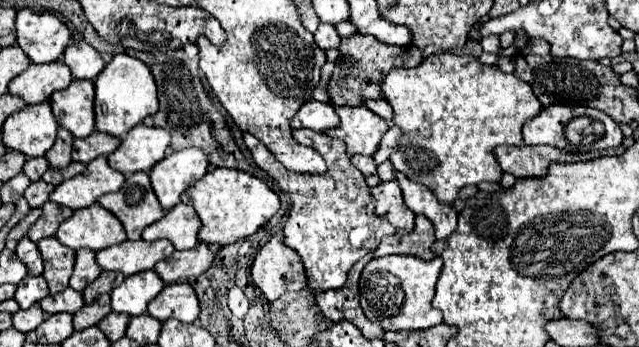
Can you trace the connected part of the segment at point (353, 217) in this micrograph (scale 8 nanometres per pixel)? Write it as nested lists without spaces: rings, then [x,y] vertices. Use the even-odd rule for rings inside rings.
[[[294,129],[296,139],[310,145],[326,161],[324,175],[302,175],[288,171],[280,165],[260,141],[254,141],[250,133],[244,133],[244,143],[252,153],[252,161],[278,181],[280,189],[286,189],[290,197],[290,213],[284,223],[284,243],[294,249],[306,267],[309,288],[313,295],[330,287],[342,287],[350,267],[366,253],[380,245],[384,235],[392,235],[396,229],[374,213],[374,197],[364,181],[364,175],[350,163],[342,141],[314,133],[312,129]]]

